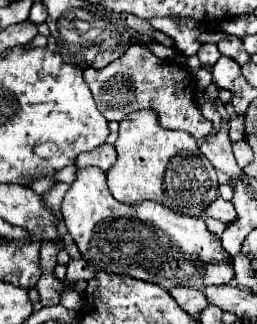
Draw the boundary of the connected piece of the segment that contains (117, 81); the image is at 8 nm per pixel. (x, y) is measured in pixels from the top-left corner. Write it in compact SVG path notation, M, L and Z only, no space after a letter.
M133 44L129 46L129 50L115 62L111 62L109 66L105 66L103 70L95 70L95 68L87 68L85 70L85 82L89 84L91 92L93 92L93 98L95 98L95 104L99 108L99 112L107 118L107 120L125 120L125 116L129 116L131 112L135 110L155 110L157 112L157 118L159 118L159 124L161 128L167 128L167 130L183 130L183 132L189 132L193 134L197 140L207 136L213 128L213 122L207 120L201 110L199 110L199 104L197 104L197 80L193 78L191 70L187 66L181 66L181 64L173 64L173 62L167 62L167 60L161 60L157 58L151 50L149 50L149 44Z

